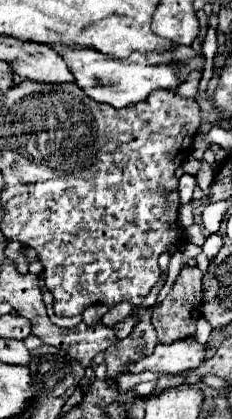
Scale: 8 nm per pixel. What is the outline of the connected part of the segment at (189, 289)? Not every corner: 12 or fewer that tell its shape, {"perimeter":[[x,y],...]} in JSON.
{"perimeter":[[185,266],[153,306],[161,344],[195,334],[201,270]]}

